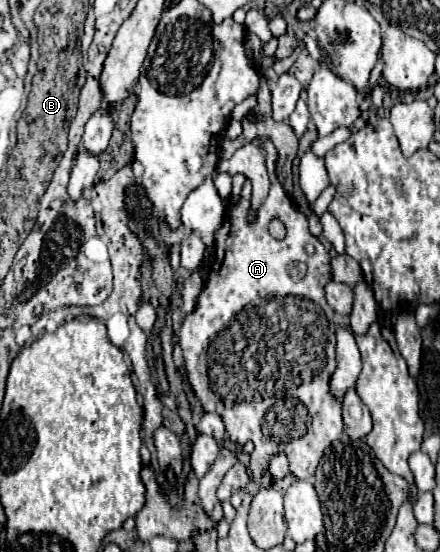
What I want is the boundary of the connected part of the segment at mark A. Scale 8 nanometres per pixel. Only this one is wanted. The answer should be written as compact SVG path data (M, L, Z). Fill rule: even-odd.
M270 139L262 141L262 149L266 151L266 169L272 181L270 195L258 209L254 223L246 221L246 211L250 211L250 181L242 185L238 203L232 205L232 197L222 199L226 219L216 231L216 259L208 275L208 283L198 295L194 311L188 313L180 325L178 341L184 355L188 383L202 401L202 407L212 411L214 405L214 411L224 419L226 435L232 445L244 445L246 441L254 443L248 465L252 477L262 479L262 471L268 469L268 461L282 453L290 459L290 471L298 479L308 479L314 475L324 449L330 447L330 443L342 433L340 399L332 397L328 391L328 381L336 369L336 335L330 323L330 315L334 315L334 311L326 303L324 285L330 281L332 269L328 249L308 231L306 215L292 205L292 199L286 195L274 173L278 159L276 147ZM272 219L280 219L286 225L286 237L282 241L276 241L268 233L268 223ZM306 243L316 247L314 255L304 251Z

